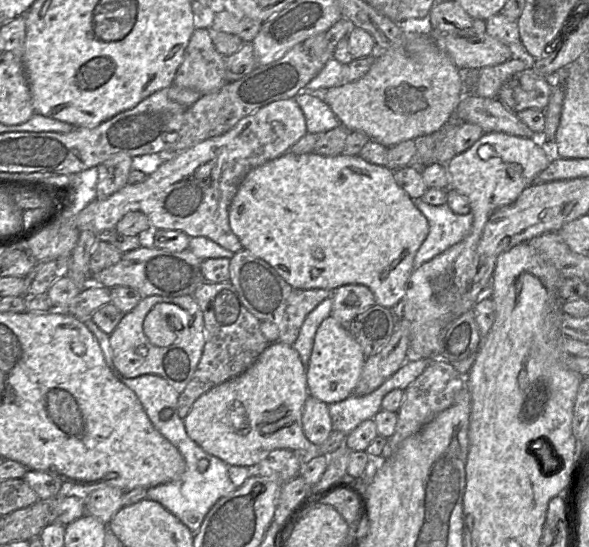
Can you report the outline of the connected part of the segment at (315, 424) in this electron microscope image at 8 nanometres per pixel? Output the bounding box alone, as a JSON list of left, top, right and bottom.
[302,397,333,446]

